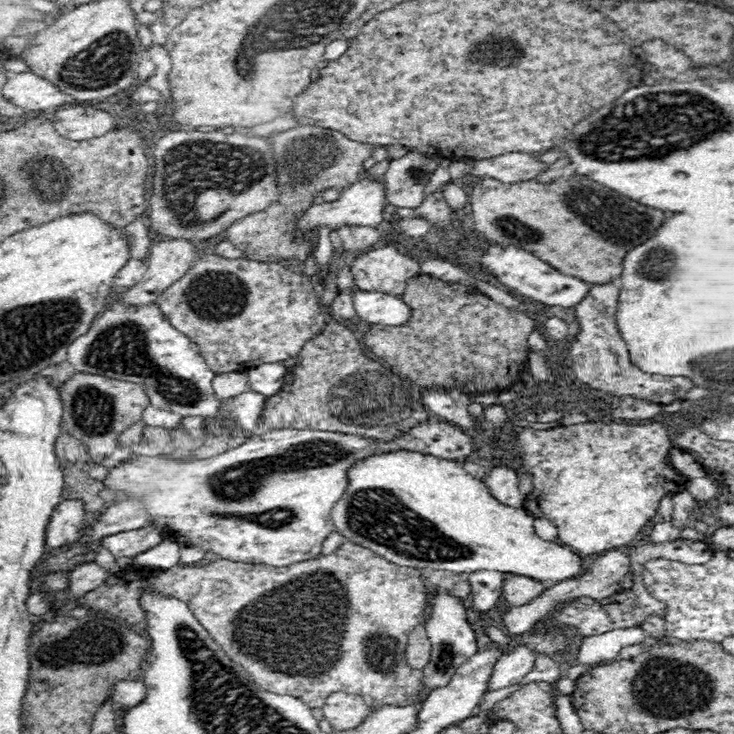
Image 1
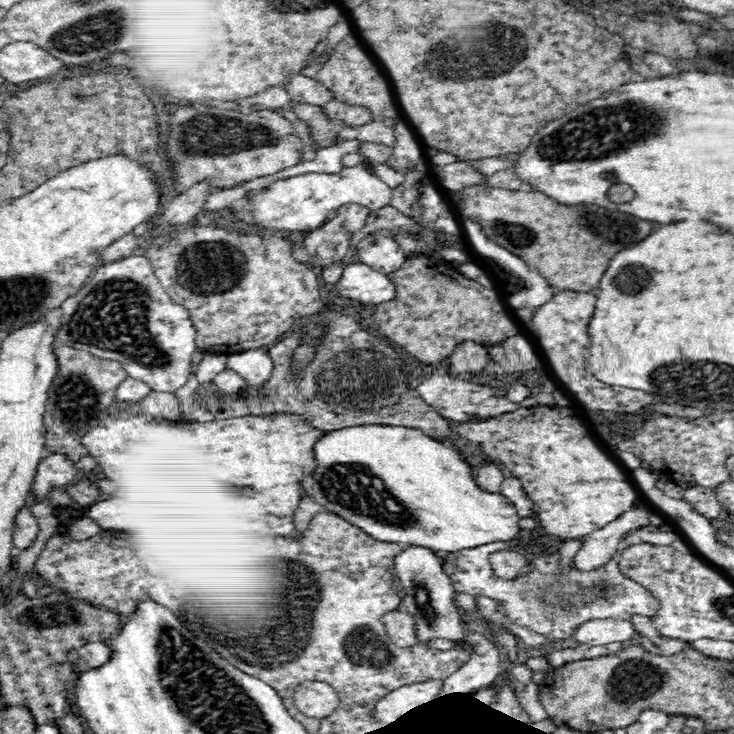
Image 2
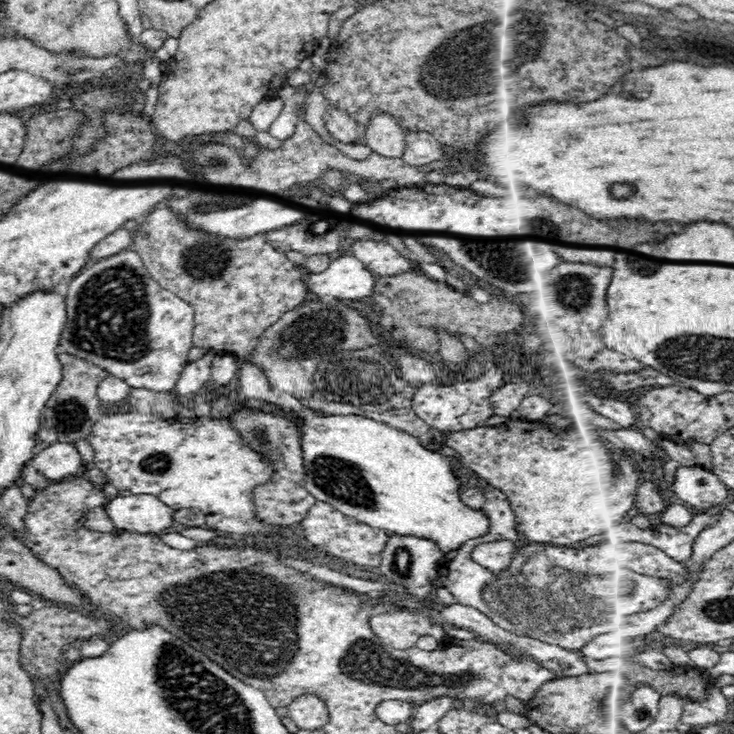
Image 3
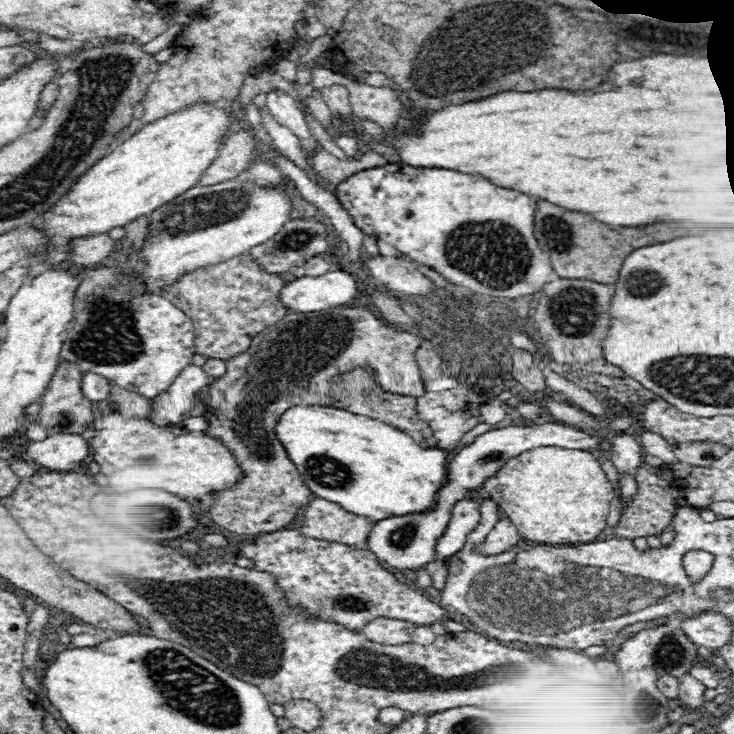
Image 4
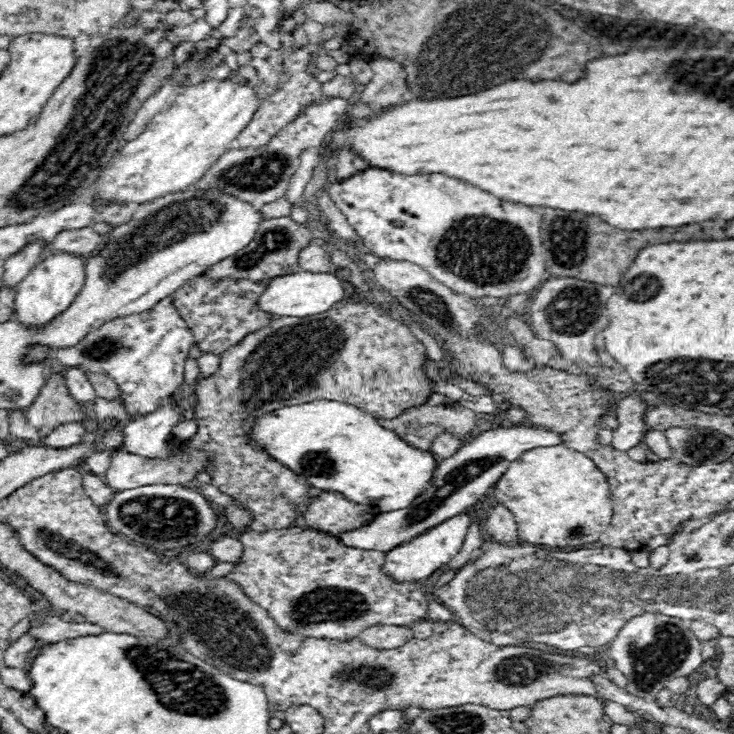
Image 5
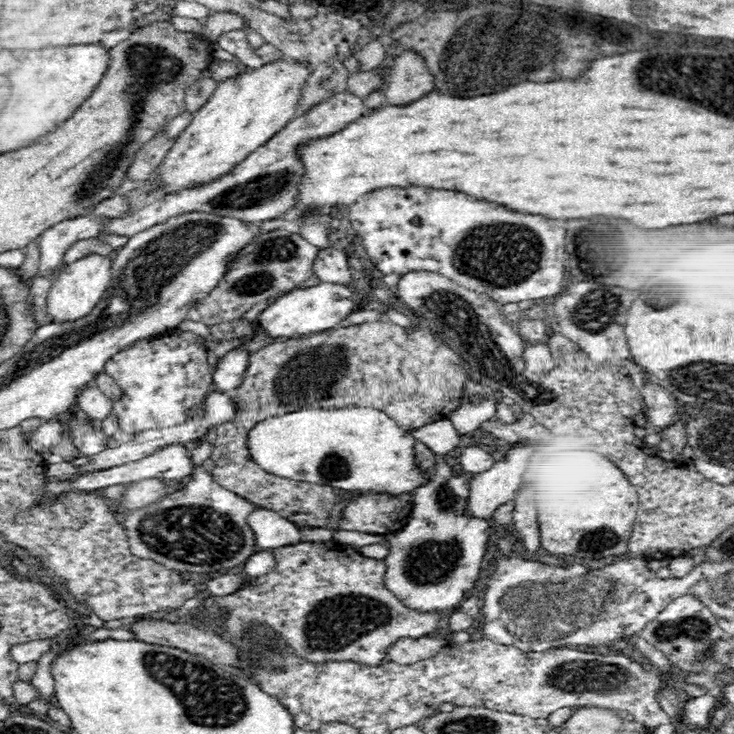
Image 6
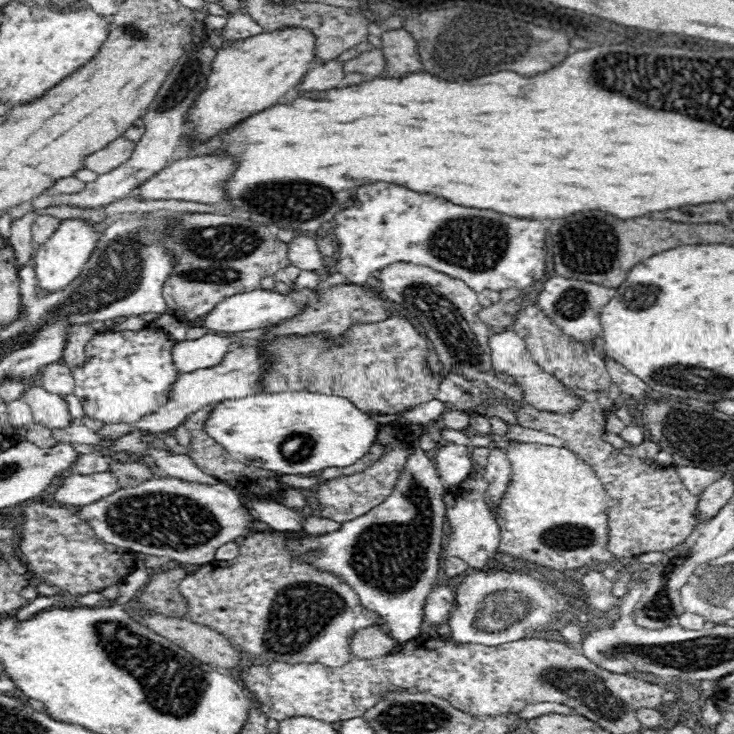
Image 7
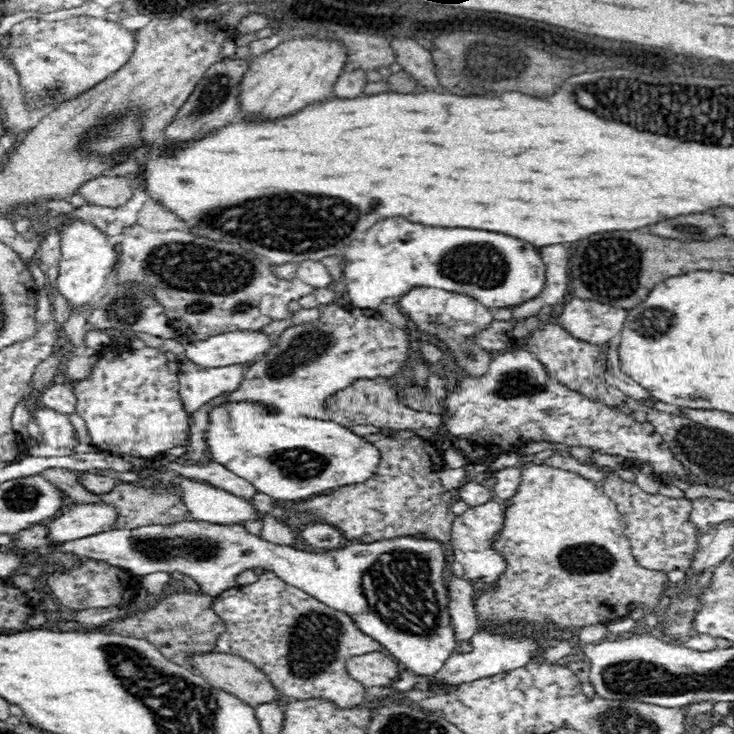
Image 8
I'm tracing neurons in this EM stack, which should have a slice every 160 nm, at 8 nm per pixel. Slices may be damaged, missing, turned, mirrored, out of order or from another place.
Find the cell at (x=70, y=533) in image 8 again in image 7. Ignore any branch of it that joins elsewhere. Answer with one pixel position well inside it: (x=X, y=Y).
(x=78, y=490)

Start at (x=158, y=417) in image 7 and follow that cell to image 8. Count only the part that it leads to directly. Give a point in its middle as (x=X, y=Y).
(x=313, y=360)

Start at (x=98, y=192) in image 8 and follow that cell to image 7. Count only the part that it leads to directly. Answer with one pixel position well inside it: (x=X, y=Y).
(x=108, y=159)

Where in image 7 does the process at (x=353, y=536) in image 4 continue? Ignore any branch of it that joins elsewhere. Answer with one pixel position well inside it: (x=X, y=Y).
(x=343, y=499)

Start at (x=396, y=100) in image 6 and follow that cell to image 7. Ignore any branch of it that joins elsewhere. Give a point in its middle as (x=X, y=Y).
(x=398, y=46)

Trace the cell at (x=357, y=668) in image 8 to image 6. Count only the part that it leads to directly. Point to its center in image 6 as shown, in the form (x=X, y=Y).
(x=406, y=651)

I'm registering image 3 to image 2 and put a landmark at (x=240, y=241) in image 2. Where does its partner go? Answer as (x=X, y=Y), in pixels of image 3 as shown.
(x=235, y=236)

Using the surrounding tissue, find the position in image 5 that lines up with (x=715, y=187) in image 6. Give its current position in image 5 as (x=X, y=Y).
(x=695, y=186)

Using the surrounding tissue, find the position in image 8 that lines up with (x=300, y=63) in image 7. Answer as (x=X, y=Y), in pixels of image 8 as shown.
(x=312, y=89)

